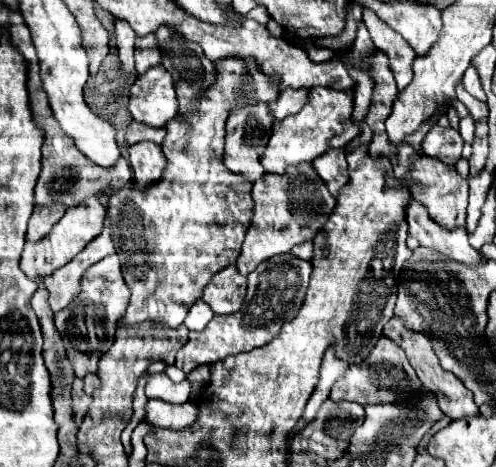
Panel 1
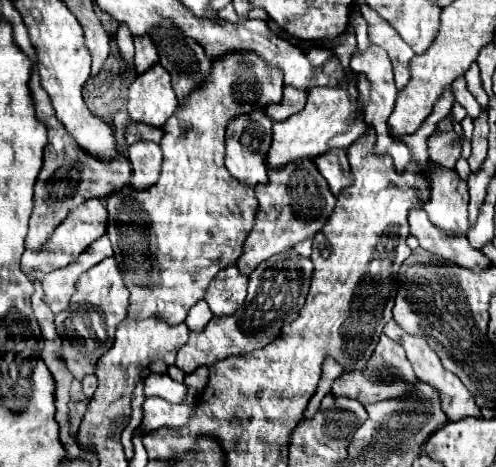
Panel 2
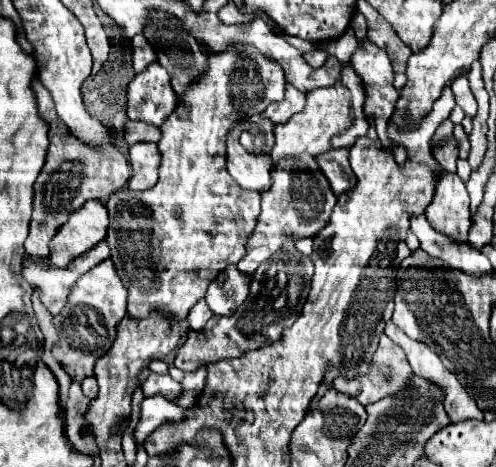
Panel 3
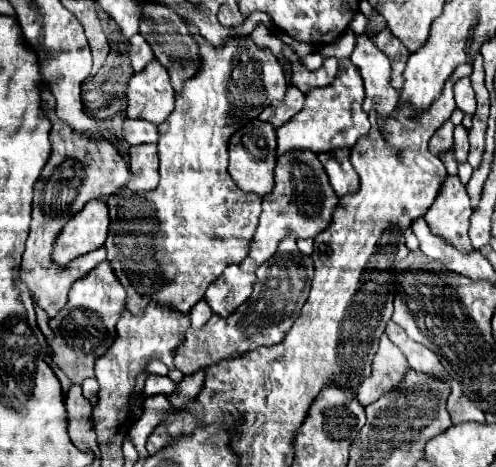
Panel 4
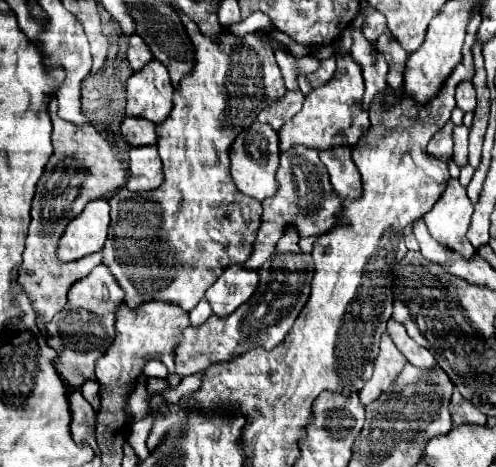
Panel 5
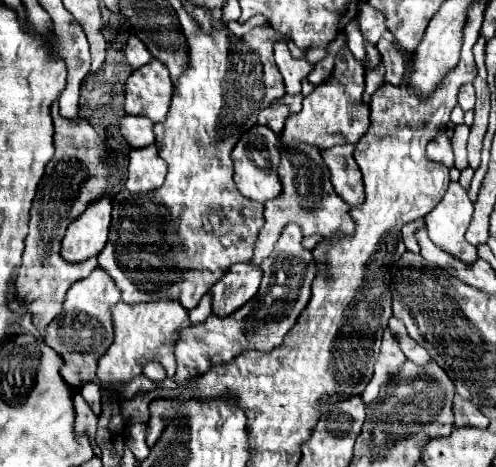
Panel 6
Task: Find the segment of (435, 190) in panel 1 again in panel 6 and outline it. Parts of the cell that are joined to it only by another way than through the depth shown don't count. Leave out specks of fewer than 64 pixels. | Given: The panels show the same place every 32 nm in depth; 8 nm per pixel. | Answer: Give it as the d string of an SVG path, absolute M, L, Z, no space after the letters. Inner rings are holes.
M450 182L440 204L424 218L430 240L464 264L474 264L478 260L476 248L464 238L472 210L466 190L458 182Z

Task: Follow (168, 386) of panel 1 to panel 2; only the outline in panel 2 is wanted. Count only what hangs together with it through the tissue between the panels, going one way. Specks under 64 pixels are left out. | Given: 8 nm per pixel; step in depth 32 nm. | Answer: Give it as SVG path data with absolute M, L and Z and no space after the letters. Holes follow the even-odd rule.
M150 373L144 380L144 394L146 396L160 396L168 402L182 402L186 396L184 383L176 382L168 374Z

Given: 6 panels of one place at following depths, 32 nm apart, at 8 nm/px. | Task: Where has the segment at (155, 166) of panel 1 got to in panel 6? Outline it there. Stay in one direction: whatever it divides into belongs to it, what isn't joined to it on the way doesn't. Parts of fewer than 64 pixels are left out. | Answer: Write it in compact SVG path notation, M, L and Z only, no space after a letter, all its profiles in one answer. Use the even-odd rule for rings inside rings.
M156 146L136 148L128 154L130 166L128 166L128 178L126 178L126 190L132 194L138 192L150 192L164 184L166 178L166 164L158 156Z

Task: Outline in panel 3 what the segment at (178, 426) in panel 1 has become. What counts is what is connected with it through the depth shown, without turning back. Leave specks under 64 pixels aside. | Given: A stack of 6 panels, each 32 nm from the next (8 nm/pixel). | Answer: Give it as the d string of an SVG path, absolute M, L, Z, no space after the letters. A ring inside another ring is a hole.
M152 396L144 398L144 412L132 432L136 444L144 444L150 432L154 432L164 422L180 422L188 408L176 406L174 402L166 400L164 396Z

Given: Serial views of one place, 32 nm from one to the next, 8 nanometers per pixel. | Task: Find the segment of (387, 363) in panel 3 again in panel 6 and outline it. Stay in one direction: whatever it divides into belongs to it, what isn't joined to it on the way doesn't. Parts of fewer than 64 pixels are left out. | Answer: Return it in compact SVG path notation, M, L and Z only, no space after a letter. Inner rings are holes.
M386 328L382 335L378 362L374 366L374 376L368 382L368 386L366 386L366 390L362 394L362 400L364 402L372 402L378 396L380 386L384 386L392 378L392 374L398 372L398 368L402 366L404 360L406 360L406 356L400 350L400 344L396 340L396 334L389 328Z

